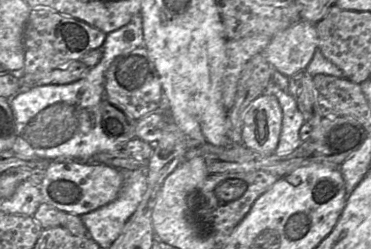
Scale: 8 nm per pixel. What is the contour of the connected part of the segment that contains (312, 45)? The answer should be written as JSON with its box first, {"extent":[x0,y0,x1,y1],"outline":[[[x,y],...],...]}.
{"extent":[264,19,317,77],"outline":[[[301,19],[271,37],[264,55],[274,69],[291,77],[306,70],[317,49],[316,25]]]}

